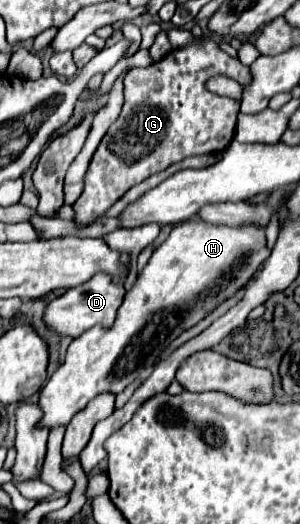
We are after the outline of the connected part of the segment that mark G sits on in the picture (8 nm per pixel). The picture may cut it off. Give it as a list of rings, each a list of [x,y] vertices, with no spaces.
[[[193,26],[191,34],[191,44],[171,50],[165,58],[147,68],[127,72],[123,80],[125,104],[121,114],[97,146],[85,174],[85,190],[73,204],[77,226],[87,226],[97,220],[129,188],[145,178],[189,156],[223,152],[233,140],[241,100],[213,94],[205,88],[205,82],[213,76],[227,76],[245,88],[251,82],[249,68],[243,66],[239,58],[225,54],[199,26]]]

